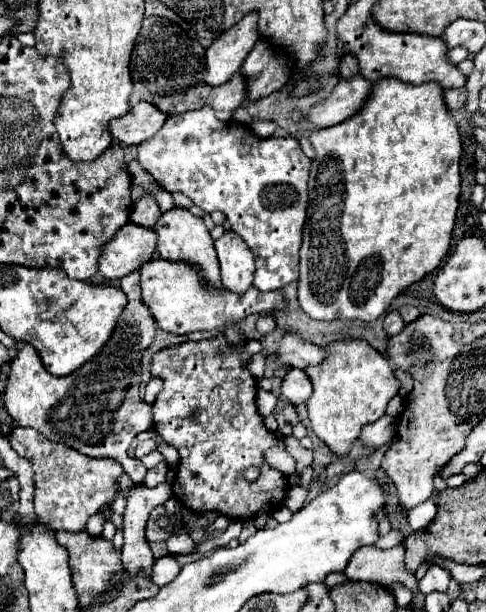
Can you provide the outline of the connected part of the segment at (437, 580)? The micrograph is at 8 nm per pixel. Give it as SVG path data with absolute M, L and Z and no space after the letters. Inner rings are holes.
M432 566L428 568L428 572L424 574L424 578L420 580L418 588L422 594L430 594L430 592L446 592L448 590L448 582L450 582L450 572L440 568L440 566Z

